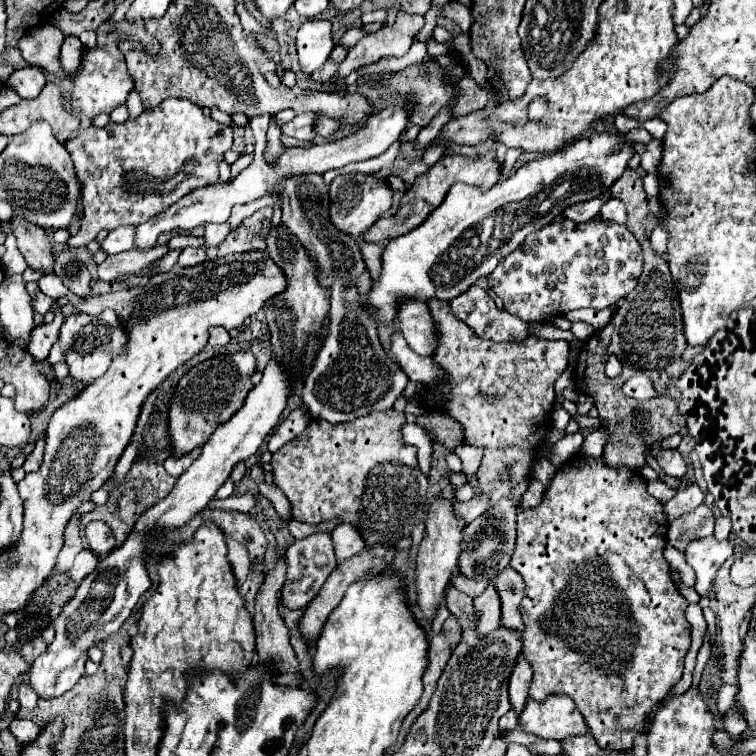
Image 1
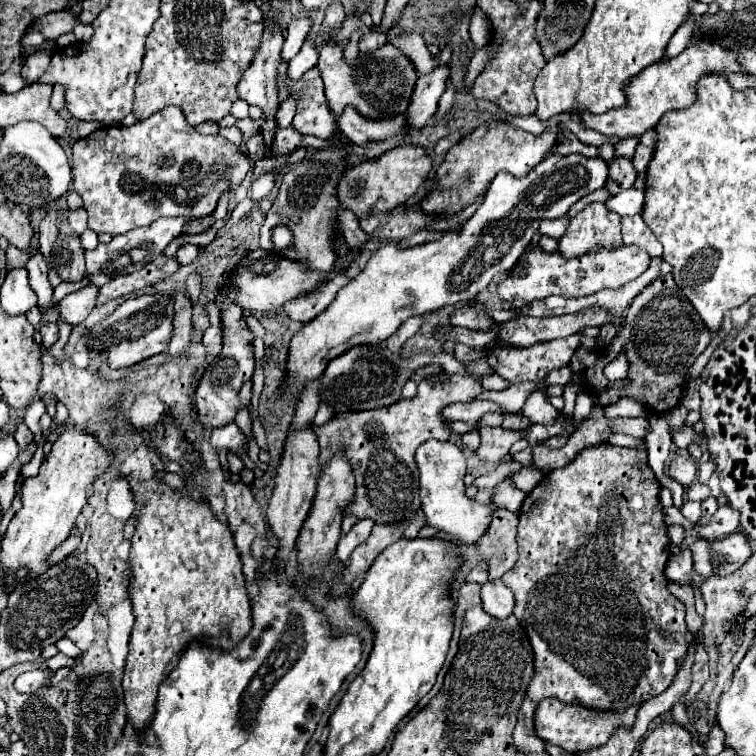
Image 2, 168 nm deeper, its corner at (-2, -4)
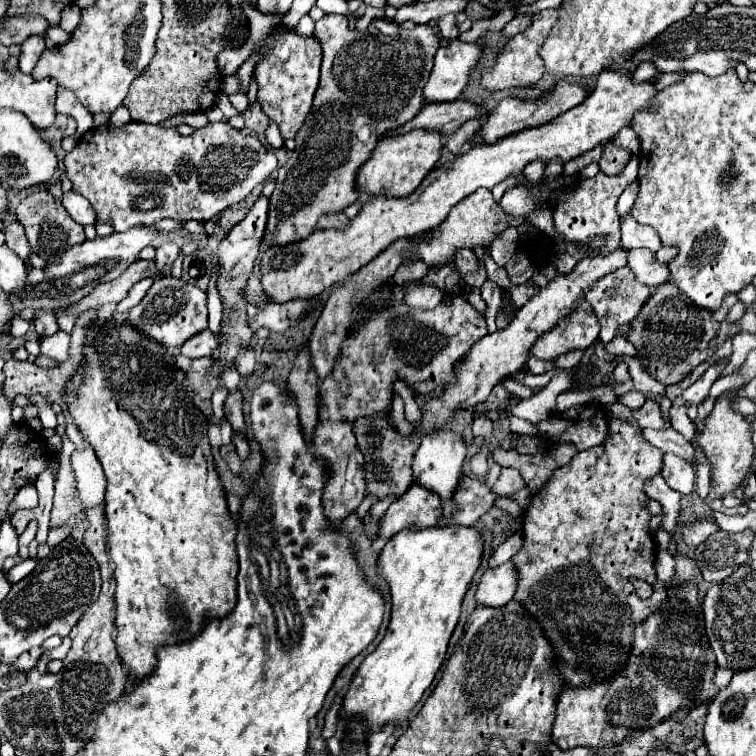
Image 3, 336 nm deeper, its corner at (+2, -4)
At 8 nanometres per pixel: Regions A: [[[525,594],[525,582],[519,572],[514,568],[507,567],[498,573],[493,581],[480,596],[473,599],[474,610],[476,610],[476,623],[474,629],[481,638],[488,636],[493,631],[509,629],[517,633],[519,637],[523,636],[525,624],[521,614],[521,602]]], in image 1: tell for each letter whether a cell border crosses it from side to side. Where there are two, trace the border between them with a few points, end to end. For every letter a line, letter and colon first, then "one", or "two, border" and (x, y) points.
A: two, border (493, 583), (500, 602), (499, 626), (501, 629)

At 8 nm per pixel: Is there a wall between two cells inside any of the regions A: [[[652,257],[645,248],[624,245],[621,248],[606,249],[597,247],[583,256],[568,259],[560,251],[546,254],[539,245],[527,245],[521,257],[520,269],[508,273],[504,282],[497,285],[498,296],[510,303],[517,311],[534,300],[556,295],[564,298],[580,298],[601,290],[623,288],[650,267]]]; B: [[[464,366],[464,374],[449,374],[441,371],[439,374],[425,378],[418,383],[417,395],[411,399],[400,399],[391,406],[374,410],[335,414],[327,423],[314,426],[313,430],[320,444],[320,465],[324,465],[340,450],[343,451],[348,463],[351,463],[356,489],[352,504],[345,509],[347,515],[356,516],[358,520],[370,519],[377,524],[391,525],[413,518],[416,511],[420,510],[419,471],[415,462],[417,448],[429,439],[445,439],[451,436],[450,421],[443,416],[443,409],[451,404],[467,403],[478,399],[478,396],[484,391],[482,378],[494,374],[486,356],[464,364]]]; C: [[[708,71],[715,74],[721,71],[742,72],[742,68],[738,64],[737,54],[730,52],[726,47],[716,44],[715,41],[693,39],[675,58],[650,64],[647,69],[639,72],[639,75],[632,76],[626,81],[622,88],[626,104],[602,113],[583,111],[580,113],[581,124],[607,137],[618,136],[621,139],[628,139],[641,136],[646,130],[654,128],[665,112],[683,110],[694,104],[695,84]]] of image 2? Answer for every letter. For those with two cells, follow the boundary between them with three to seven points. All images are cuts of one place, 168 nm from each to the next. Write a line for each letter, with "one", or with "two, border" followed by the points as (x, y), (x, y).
A: one
B: one
C: one

